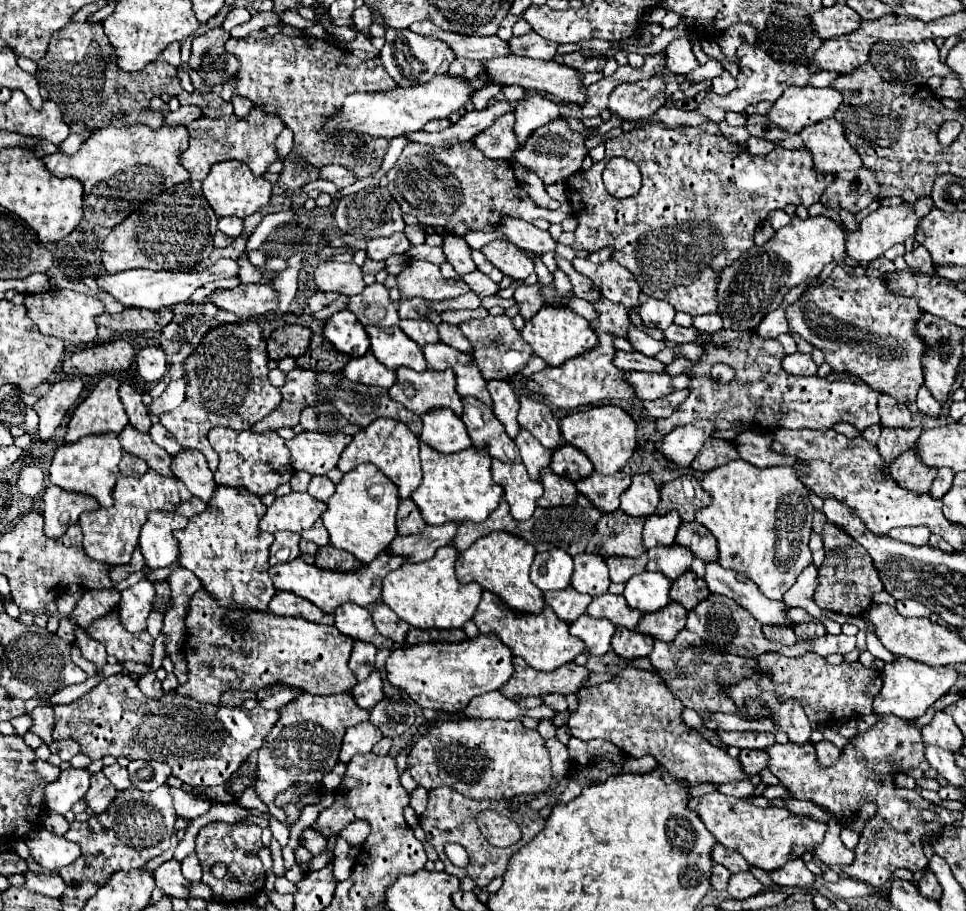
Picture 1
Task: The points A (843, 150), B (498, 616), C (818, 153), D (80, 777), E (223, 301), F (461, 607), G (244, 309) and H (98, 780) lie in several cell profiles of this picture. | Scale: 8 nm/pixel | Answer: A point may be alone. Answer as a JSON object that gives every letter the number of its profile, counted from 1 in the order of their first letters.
{"A":1,"B":2,"C":1,"D":3,"E":4,"F":5,"G":4,"H":6}

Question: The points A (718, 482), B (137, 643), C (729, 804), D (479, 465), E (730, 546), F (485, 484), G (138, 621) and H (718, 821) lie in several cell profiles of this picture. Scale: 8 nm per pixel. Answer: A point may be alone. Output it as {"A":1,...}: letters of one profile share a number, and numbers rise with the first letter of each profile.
{"A":1,"B":2,"C":3,"D":4,"E":1,"F":4,"G":5,"H":3}

